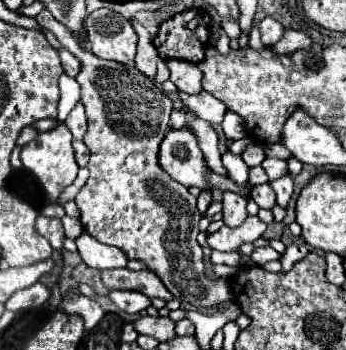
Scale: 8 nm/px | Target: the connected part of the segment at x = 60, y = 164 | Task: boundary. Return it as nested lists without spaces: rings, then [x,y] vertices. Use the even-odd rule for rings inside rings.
[[[58,124],[54,130],[50,132],[40,132],[40,136],[36,140],[32,140],[30,144],[26,144],[22,148],[20,160],[24,166],[30,166],[30,170],[36,174],[38,182],[42,184],[48,202],[58,202],[62,190],[66,186],[70,186],[78,174],[78,164],[74,160],[74,148],[72,148],[72,134],[64,124]]]

